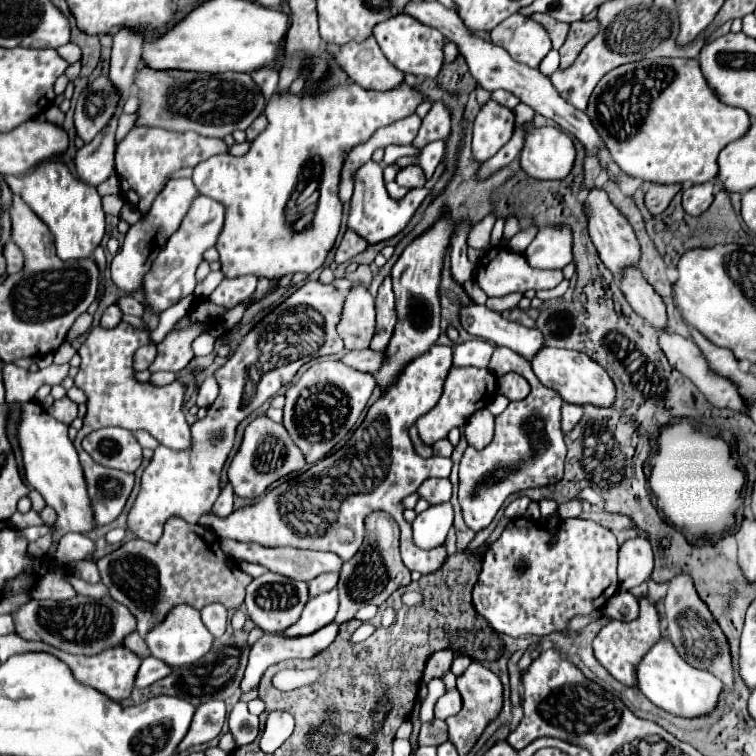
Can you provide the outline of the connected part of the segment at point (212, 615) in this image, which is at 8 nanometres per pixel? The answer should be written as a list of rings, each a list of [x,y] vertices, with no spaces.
[[[211,603],[201,609],[201,619],[213,637],[221,637],[227,627],[227,609],[221,603]]]

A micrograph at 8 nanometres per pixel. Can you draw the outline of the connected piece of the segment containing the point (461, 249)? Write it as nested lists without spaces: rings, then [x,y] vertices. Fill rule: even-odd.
[[[461,223],[459,231],[453,235],[451,241],[451,277],[455,283],[463,285],[467,279],[473,277],[473,263],[467,259],[467,233],[469,225]]]

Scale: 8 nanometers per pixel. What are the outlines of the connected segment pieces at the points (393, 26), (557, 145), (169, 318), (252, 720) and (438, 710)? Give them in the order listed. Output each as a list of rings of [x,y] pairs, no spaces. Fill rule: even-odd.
[[[399,13],[397,17],[377,23],[373,27],[373,37],[377,39],[383,55],[389,59],[389,63],[403,73],[413,73],[413,75],[423,75],[423,77],[435,79],[443,67],[445,37],[437,29],[427,27],[427,25],[415,21],[413,17],[407,17],[405,13]]]
[[[529,127],[519,155],[521,169],[535,179],[563,179],[575,161],[569,135],[557,127]]]
[[[193,293],[161,314],[159,325],[150,332],[150,338],[153,344],[157,345],[160,343],[167,333],[171,331],[175,323],[189,313],[195,297]]]
[[[237,701],[229,715],[229,733],[233,735],[235,747],[249,745],[259,735],[259,719],[247,711],[247,701]]]
[[[451,689],[447,691],[435,705],[435,717],[437,719],[447,719],[451,715],[457,715],[463,707],[463,701],[461,701],[461,695],[457,689]]]

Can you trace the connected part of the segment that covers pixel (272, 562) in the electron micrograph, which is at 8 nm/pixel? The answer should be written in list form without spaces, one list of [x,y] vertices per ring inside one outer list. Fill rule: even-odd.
[[[221,539],[221,549],[223,553],[227,553],[227,557],[231,557],[233,561],[241,563],[257,563],[267,567],[273,573],[291,577],[291,579],[299,579],[299,581],[311,581],[313,577],[327,573],[327,571],[335,571],[341,569],[343,561],[335,555],[335,553],[325,553],[325,551],[307,551],[307,549],[295,549],[295,547],[263,547],[257,543],[239,543],[239,541],[231,541],[231,539]]]

